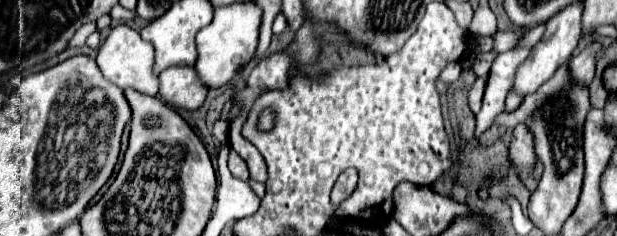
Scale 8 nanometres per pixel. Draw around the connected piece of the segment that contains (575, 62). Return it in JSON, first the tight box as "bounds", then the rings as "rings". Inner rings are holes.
{"bounds":[570,42,600,84],"rings":[[[592,42],[588,44],[588,48],[584,48],[578,56],[572,56],[570,60],[570,74],[578,84],[590,84],[594,78],[594,58],[600,50],[600,42]]]}

